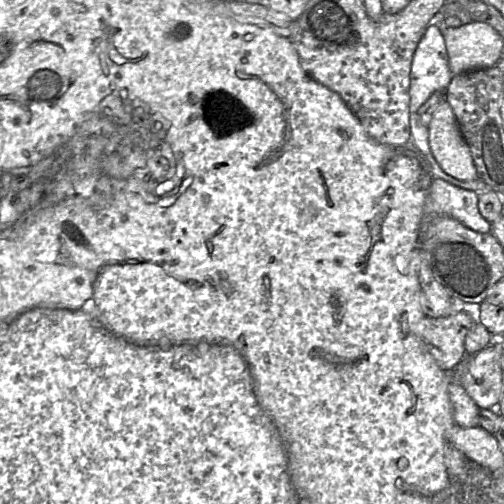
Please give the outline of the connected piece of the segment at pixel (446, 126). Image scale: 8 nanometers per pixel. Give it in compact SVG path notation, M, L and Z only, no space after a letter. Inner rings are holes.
M445 99L434 112L428 131L433 156L445 173L461 181L478 179L470 149Z

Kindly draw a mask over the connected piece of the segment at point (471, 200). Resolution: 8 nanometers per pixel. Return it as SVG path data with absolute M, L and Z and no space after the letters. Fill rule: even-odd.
M443 179L433 180L425 203L425 221L447 216L479 233L491 233L491 223L478 209L479 194Z

